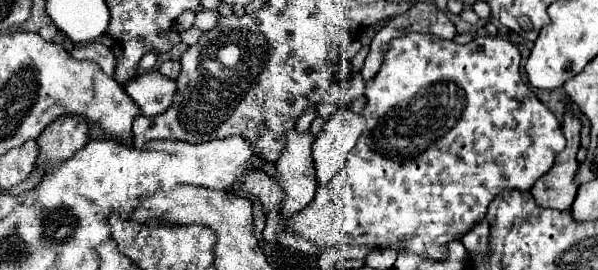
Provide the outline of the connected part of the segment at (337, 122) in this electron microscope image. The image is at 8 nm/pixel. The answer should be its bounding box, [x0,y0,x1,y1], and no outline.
[312,108,364,186]

